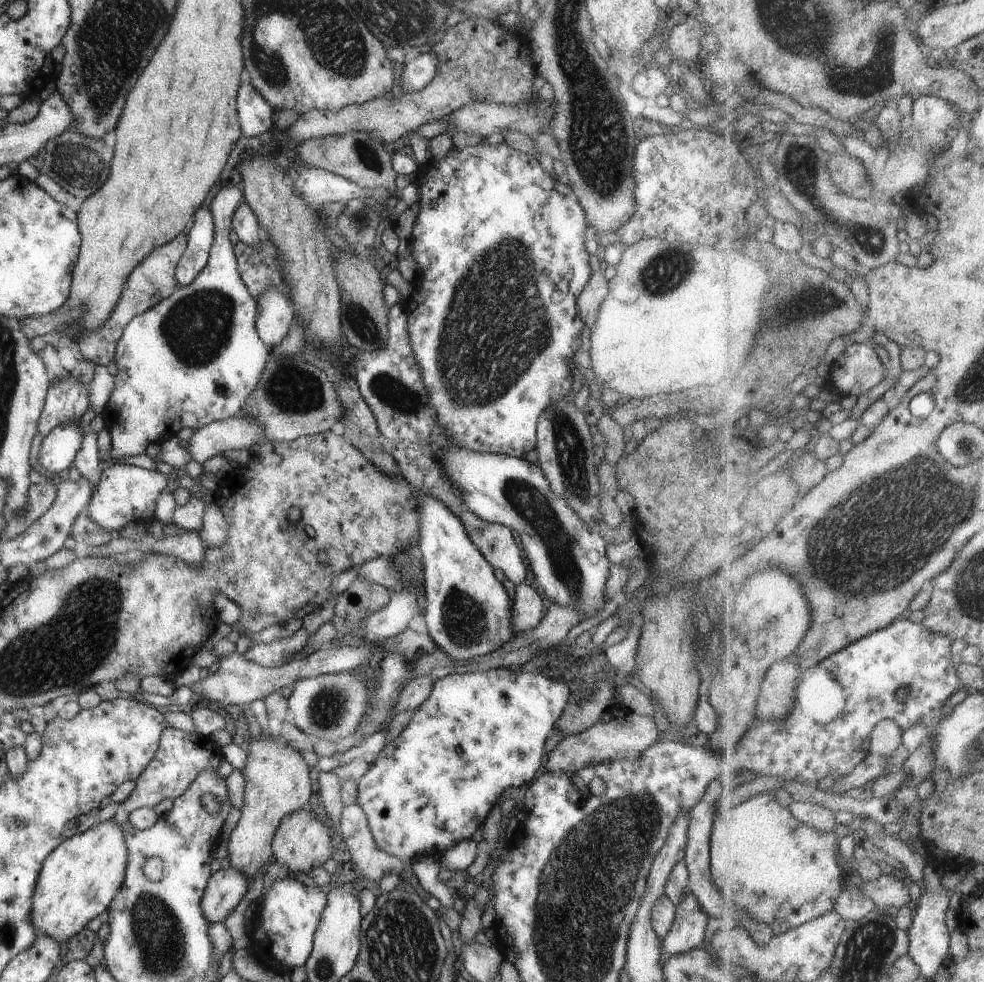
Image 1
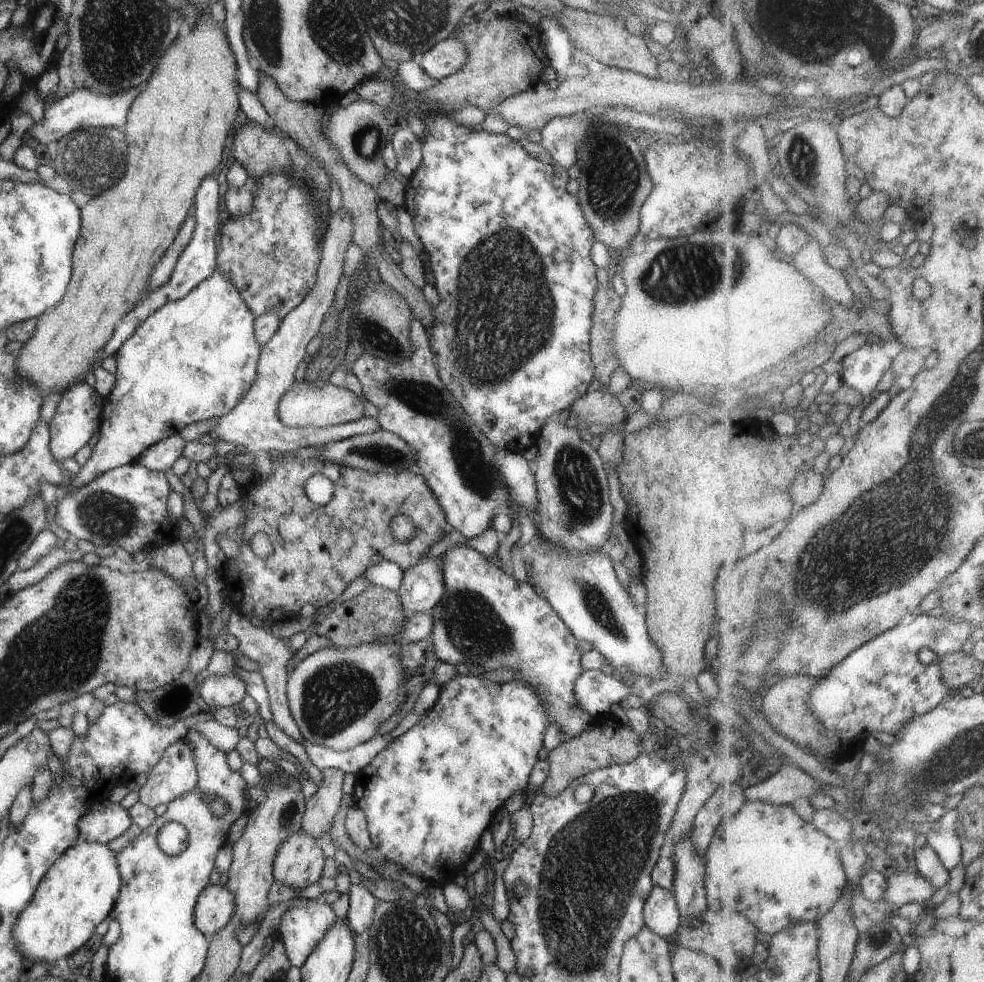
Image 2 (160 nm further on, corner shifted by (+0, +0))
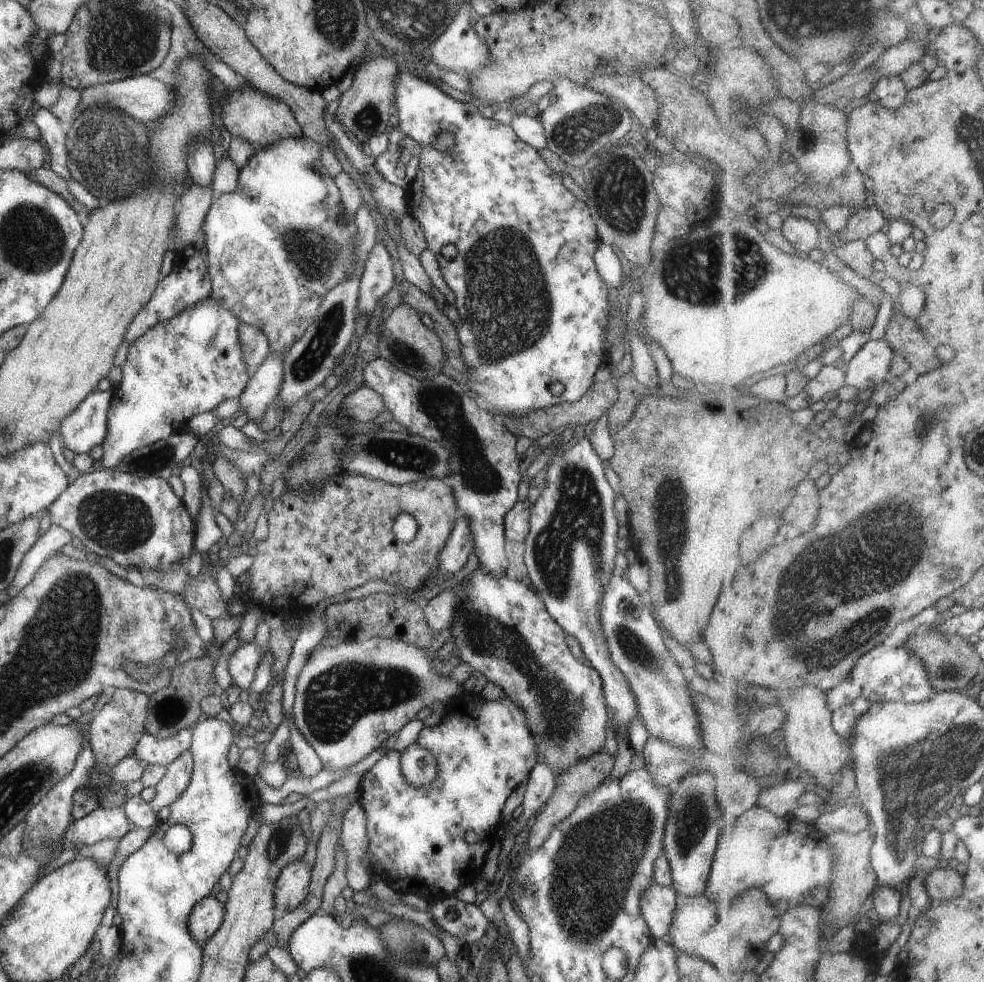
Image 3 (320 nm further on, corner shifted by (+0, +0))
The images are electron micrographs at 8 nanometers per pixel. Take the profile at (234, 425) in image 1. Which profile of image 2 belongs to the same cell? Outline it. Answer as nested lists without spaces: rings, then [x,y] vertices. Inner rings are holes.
[[[339,207],[329,214],[326,222],[326,231],[321,242],[320,261],[316,272],[315,284],[302,298],[302,301],[292,308],[281,320],[275,334],[260,346],[258,361],[256,362],[256,377],[241,397],[241,400],[233,408],[224,414],[219,423],[213,427],[209,434],[213,435],[218,442],[225,440],[234,442],[235,446],[243,446],[247,452],[292,453],[298,448],[320,447],[328,442],[341,440],[356,434],[372,433],[379,430],[377,420],[371,417],[359,417],[340,425],[328,427],[288,427],[278,419],[277,409],[279,399],[285,394],[293,382],[293,372],[299,362],[306,355],[307,342],[317,335],[325,311],[334,300],[333,292],[339,282],[343,266],[343,254],[347,244],[352,242],[352,220],[348,212]]]

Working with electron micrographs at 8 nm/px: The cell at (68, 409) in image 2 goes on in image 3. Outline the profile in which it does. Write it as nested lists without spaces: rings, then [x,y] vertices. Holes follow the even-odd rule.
[[[111,390],[93,391],[77,408],[60,420],[57,434],[61,446],[77,453],[87,453],[93,446],[104,442],[106,414],[112,397]]]

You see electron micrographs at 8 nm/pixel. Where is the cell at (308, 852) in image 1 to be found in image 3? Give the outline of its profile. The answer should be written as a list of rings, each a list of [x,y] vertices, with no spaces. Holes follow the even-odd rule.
[[[302,858],[287,863],[277,875],[273,887],[276,913],[286,913],[294,909],[308,893],[310,868]]]

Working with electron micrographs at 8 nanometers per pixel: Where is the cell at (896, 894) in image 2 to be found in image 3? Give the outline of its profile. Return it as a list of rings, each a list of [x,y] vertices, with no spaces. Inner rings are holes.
[[[933,869],[926,878],[926,891],[931,900],[950,901],[964,894],[964,875],[955,869]]]

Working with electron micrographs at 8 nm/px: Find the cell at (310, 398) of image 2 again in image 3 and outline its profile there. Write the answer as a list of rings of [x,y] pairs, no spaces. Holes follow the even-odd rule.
[[[365,385],[345,395],[338,405],[338,410],[341,410],[341,414],[345,414],[348,420],[363,422],[372,421],[384,409],[381,396]]]

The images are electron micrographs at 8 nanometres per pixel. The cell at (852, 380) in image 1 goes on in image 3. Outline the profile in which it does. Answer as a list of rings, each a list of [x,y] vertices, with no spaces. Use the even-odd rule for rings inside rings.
[[[885,338],[867,341],[845,368],[847,386],[863,391],[883,384],[891,375],[896,355]]]

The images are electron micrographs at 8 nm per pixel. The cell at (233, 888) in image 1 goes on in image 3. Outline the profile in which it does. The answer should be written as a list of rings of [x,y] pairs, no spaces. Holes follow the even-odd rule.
[[[208,895],[192,906],[188,916],[187,928],[199,946],[202,946],[221,924],[223,909],[223,904],[217,902],[215,897]]]

